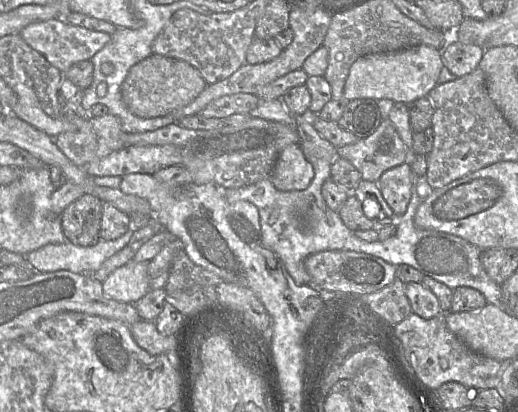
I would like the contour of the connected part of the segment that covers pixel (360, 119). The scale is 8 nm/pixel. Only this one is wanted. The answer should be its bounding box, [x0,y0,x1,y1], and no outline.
[337,98,382,138]

